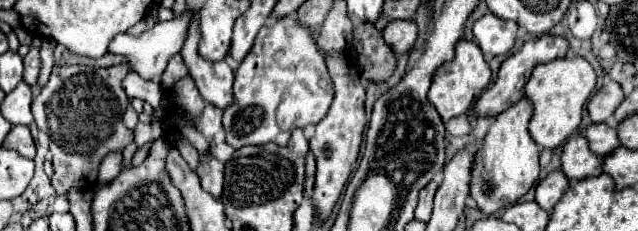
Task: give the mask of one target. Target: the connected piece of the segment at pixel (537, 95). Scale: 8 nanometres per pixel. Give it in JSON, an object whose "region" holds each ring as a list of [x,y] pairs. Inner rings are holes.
{"region":[[[579,55],[559,57],[533,69],[533,75],[525,85],[525,97],[529,97],[535,105],[535,113],[529,121],[529,133],[537,145],[545,149],[555,149],[575,133],[581,123],[583,105],[595,89],[595,79],[597,75],[593,67]]]}

